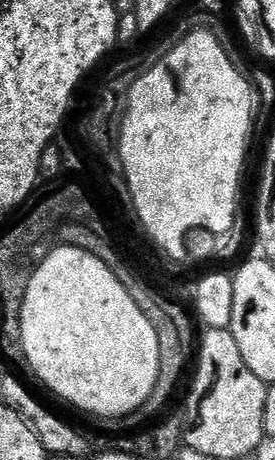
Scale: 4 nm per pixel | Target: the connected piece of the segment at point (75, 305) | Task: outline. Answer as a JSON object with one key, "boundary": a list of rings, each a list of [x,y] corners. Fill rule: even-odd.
{"boundary":[[[61,245],[40,258],[38,265],[41,266],[32,270],[29,286],[25,292],[25,300],[21,302],[23,351],[29,360],[31,373],[34,373],[55,396],[62,397],[67,404],[74,405],[75,408],[82,409],[85,413],[94,413],[97,419],[116,419],[135,412],[149,398],[159,379],[159,338],[155,336],[155,327],[151,327],[147,315],[143,315],[143,311],[135,303],[135,299],[131,299],[127,287],[123,287],[123,283],[119,283],[117,276],[95,255],[70,245]]]}

